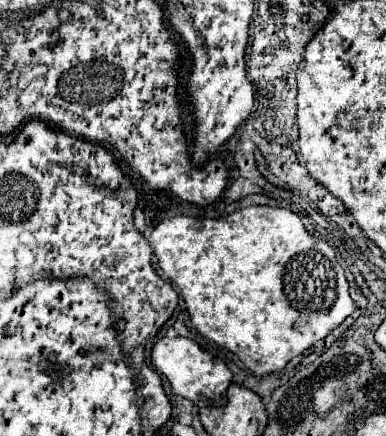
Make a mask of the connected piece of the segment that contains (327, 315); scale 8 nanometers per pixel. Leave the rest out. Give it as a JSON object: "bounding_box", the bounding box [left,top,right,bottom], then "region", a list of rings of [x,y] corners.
{"bounding_box":[149,206,355,376],"region":[[[249,206],[218,218],[175,216],[153,228],[149,244],[163,276],[181,290],[197,332],[237,354],[255,376],[280,371],[355,310],[345,270],[337,262],[333,248],[311,236],[301,218],[287,208]]]}

